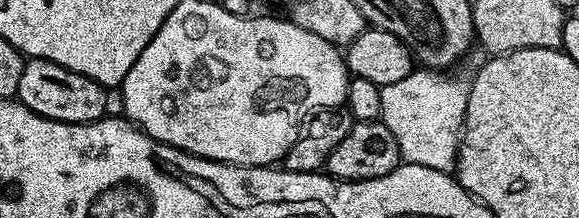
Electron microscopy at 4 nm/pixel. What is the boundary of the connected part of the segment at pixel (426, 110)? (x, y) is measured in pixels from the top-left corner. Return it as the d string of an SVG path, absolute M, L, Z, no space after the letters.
M417 68L395 84L380 87L380 121L396 137L400 157L406 163L447 173L454 169L464 116L467 114L472 77L455 77L450 74L430 68Z

